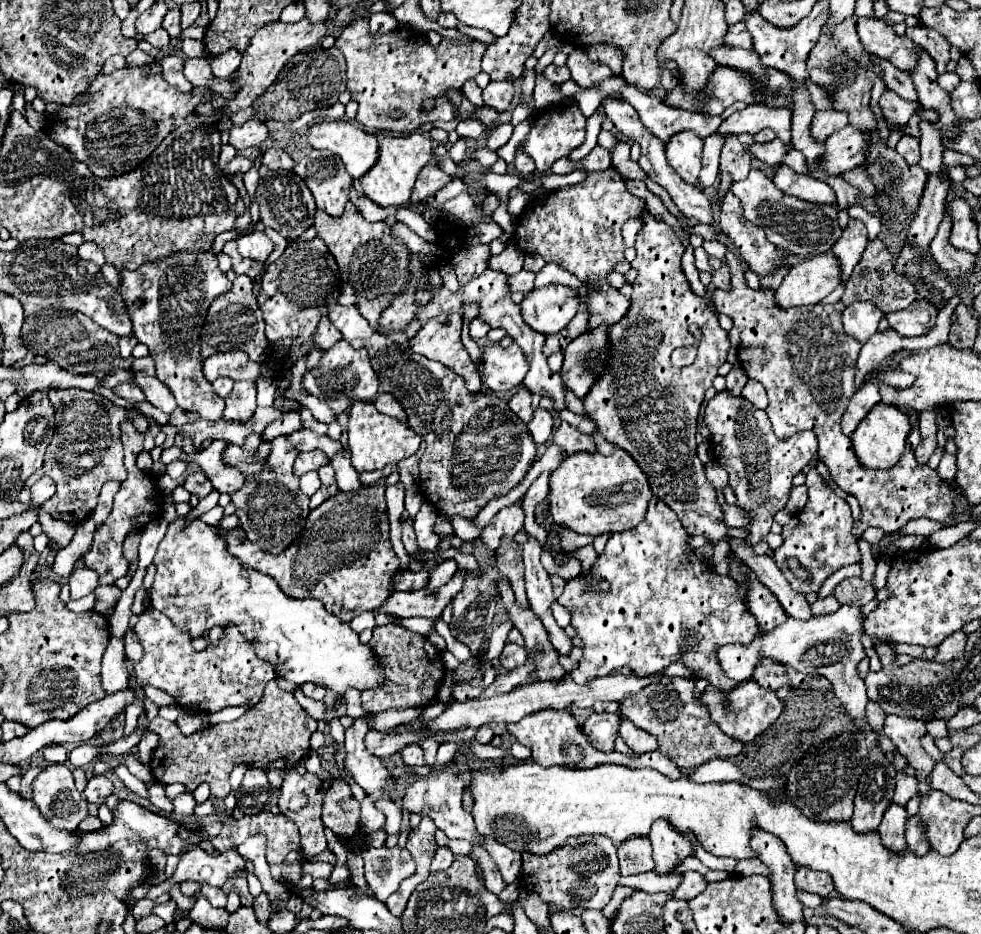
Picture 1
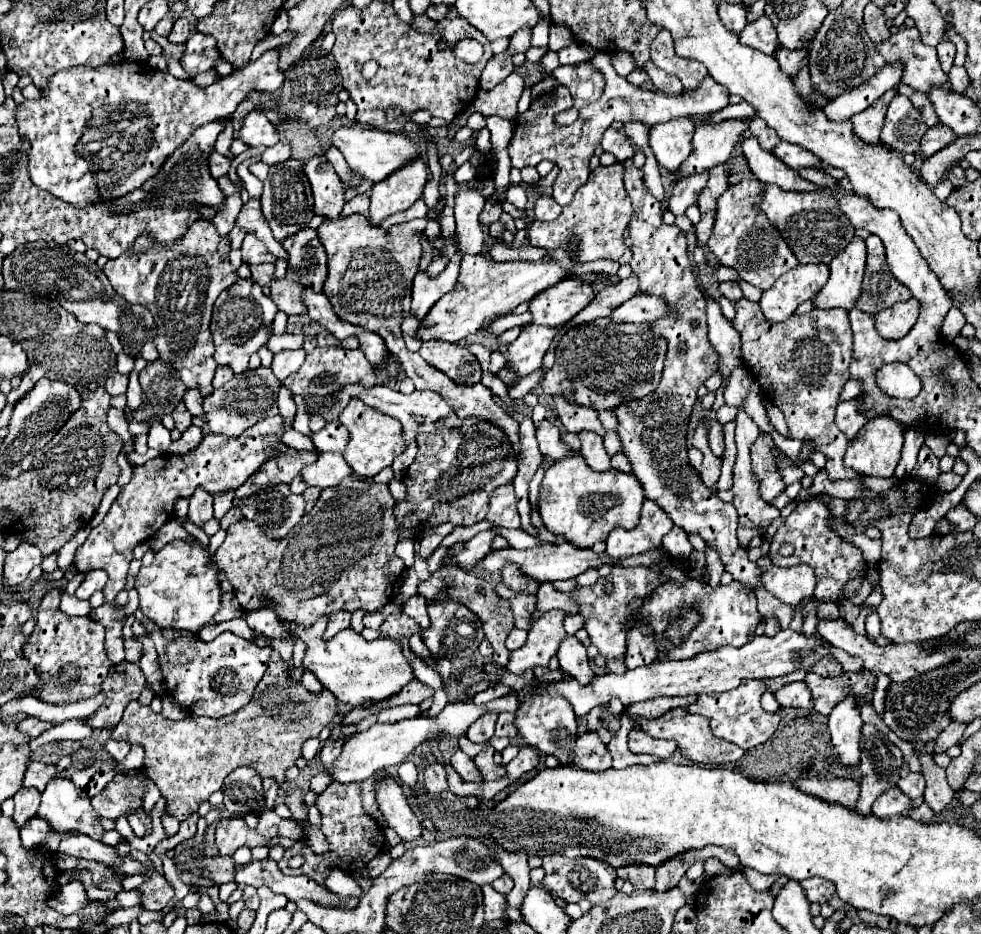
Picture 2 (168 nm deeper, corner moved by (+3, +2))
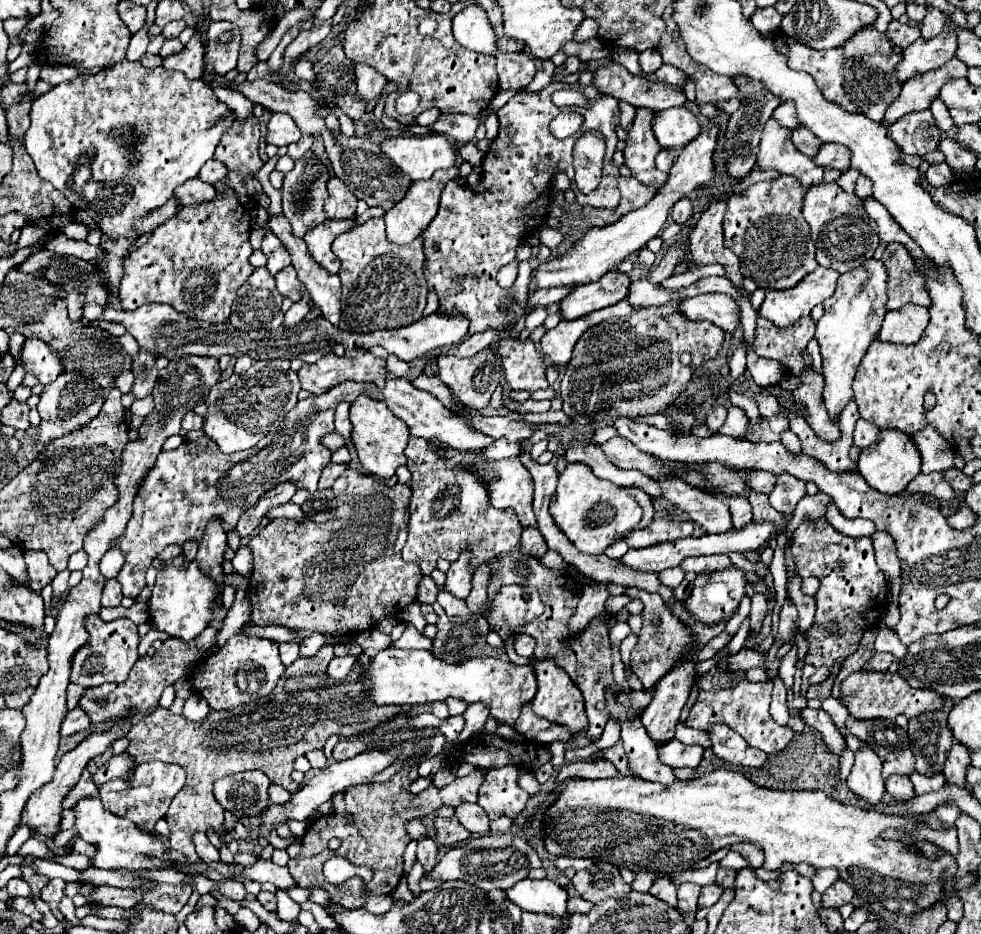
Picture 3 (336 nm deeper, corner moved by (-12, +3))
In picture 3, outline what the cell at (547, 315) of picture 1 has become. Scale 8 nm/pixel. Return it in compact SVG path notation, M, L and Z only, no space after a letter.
M611 271L607 277L601 277L599 281L591 285L579 285L575 287L563 301L561 301L561 315L563 319L579 319L587 313L593 313L597 309L615 305L627 297L629 291L629 275Z

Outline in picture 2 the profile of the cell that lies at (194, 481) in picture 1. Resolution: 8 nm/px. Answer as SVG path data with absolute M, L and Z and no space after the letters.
M196 490L196 494L192 494L188 518L198 526L212 518L212 496L206 490Z

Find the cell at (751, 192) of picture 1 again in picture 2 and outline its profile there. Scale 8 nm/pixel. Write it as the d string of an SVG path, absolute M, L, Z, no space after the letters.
M764 184L762 190L762 202L760 202L762 214L780 230L784 242L794 250L794 256L800 264L808 262L826 262L830 260L852 240L854 226L844 218L842 210L836 206L832 196L824 190L816 192L786 192L776 184Z

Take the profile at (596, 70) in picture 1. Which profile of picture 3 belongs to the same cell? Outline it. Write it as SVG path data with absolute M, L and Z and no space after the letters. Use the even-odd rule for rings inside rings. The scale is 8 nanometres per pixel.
M553 83L553 85L547 85L543 91L535 93L535 95L525 95L525 93L519 93L514 95L506 105L504 105L499 111L497 111L497 119L499 119L499 135L493 139L483 163L485 163L485 169L483 169L483 177L477 185L459 185L457 181L449 181L443 189L443 195L441 195L441 205L439 205L439 213L437 217L431 221L429 229L423 233L423 249L425 249L425 281L427 281L427 287L429 291L435 291L437 299L439 299L439 311L441 313L463 313L463 317L467 317L471 321L471 329L469 329L469 335L475 335L483 329L499 329L503 331L503 325L509 321L509 329L505 333L509 333L513 329L513 325L527 315L527 309L523 307L523 303L527 303L527 297L529 297L529 287L533 283L533 267L529 265L529 261L521 261L519 263L519 275L517 275L517 281L511 289L501 289L497 285L497 271L511 263L517 255L517 247L529 237L533 235L541 225L543 225L543 219L547 217L547 209L549 209L549 201L551 201L551 195L547 195L547 191L551 189L551 179L557 171L563 171L567 173L567 177L573 181L573 145L575 141L585 133L585 131L597 130L601 131L606 142L605 157L602 169L601 177L601 191L591 191L589 195L581 193L577 189L575 183L571 183L571 189L575 191L577 195L577 203L579 205L589 205L589 207L595 207L595 209L615 209L621 201L621 195L619 195L619 189L617 189L617 177L619 177L619 167L613 165L613 153L615 153L615 143L617 143L617 135L615 135L615 127L619 125L619 107L617 107L617 99L613 99L611 95L603 95L599 93L593 85L579 85L579 83L573 83L573 85L567 85L567 83ZM557 89L577 89L581 93L585 93L591 101L591 109L583 109L583 107L555 107L553 101L551 101L551 95L557 91ZM563 111L575 111L579 115L583 115L583 127L559 141L551 135L549 131L549 123L553 121L553 117L557 117L559 113ZM503 297L515 297L515 319L509 317L507 313L501 313L499 309L499 303Z

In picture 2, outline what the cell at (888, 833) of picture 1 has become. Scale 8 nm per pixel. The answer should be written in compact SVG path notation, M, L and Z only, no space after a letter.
M894 786L874 802L872 814L876 818L884 820L884 818L892 818L892 816L904 816L910 812L910 808L912 808L912 800L906 794L902 794L900 788Z

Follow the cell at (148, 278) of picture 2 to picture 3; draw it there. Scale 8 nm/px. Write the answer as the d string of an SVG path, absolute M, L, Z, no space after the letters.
M249 115L245 121L233 121L217 145L215 159L225 163L225 181L215 183L215 197L197 207L181 207L165 225L157 227L151 239L125 259L119 297L125 311L135 311L149 303L171 305L197 321L221 323L229 319L237 289L249 279L253 267L249 255L253 247L249 233L257 201L247 193L245 179L255 177L263 167L259 157L259 121Z

